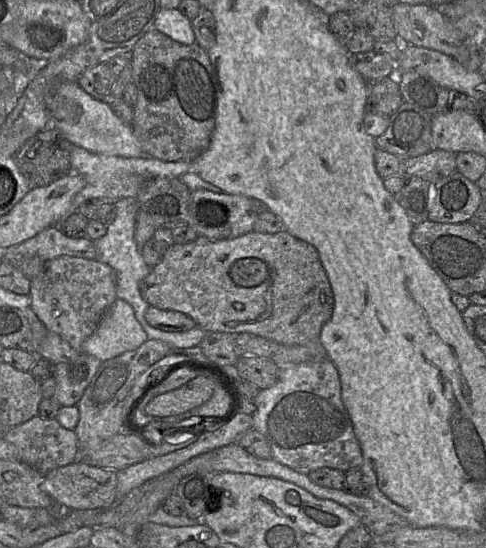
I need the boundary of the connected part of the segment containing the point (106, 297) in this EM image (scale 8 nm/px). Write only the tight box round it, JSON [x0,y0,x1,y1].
[30,256,118,352]

